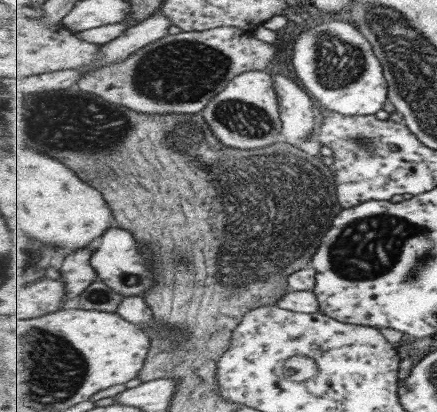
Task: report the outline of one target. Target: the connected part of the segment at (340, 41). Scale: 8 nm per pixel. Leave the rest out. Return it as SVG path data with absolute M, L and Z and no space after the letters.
M324 18L301 32L292 45L292 63L302 87L313 97L317 105L328 111L342 113L342 115L376 115L389 101L389 81L386 80L385 66L370 45L365 34L351 23Z

